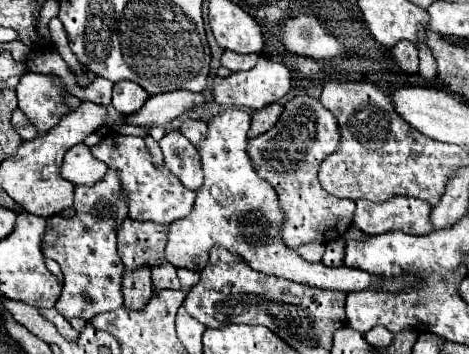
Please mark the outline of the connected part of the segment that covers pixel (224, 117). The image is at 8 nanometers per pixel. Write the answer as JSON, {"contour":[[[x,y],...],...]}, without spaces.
{"contour":[[[227,108],[211,118],[205,142],[197,146],[205,182],[197,190],[197,198],[191,214],[171,222],[167,230],[165,258],[173,266],[201,272],[207,266],[209,250],[215,246],[223,246],[231,254],[237,254],[239,258],[243,258],[253,270],[287,278],[291,282],[313,286],[313,288],[343,290],[343,292],[381,288],[387,292],[401,292],[405,288],[411,288],[423,282],[423,278],[415,274],[379,278],[375,274],[347,268],[347,266],[327,268],[321,262],[311,264],[311,262],[305,262],[293,248],[285,246],[281,238],[281,226],[285,218],[283,218],[283,210],[277,200],[275,188],[263,178],[259,178],[257,172],[253,170],[253,164],[249,162],[249,152],[247,152],[249,122],[251,122],[251,114],[241,108]]]}

